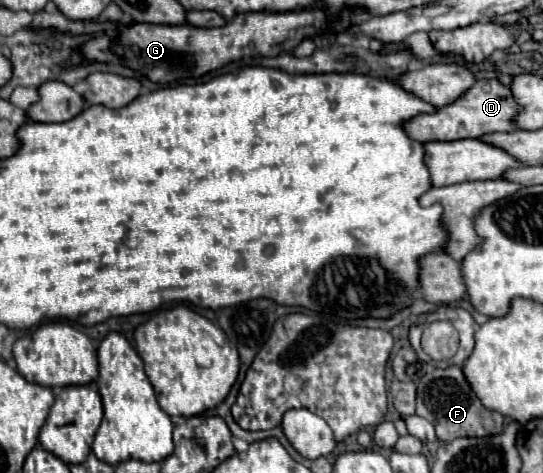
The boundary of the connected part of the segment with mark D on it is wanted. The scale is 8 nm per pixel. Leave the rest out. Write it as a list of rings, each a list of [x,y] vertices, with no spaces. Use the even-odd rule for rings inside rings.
[[[482,79],[464,93],[464,97],[458,97],[452,101],[452,105],[438,107],[436,113],[420,113],[408,121],[404,121],[402,129],[408,133],[408,137],[426,143],[426,141],[456,141],[456,139],[478,139],[486,133],[494,131],[514,131],[514,115],[520,111],[520,105],[512,99],[510,87],[502,85],[496,79]]]

